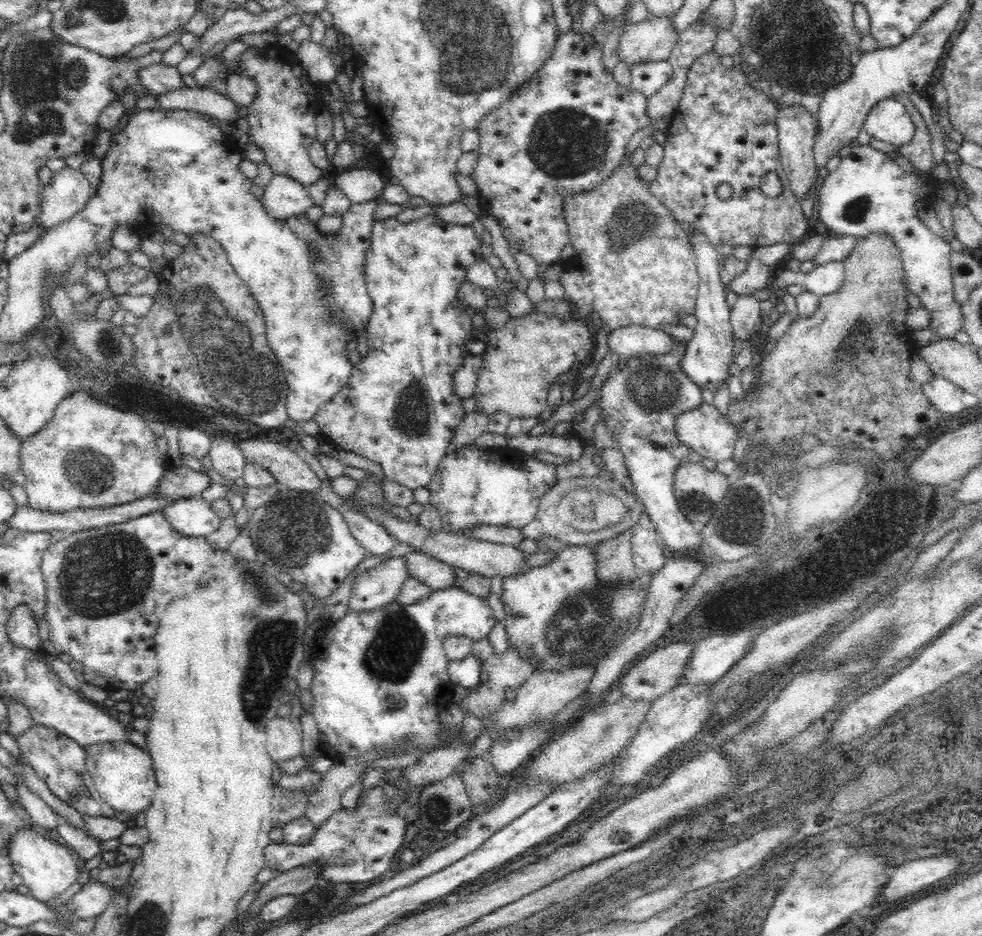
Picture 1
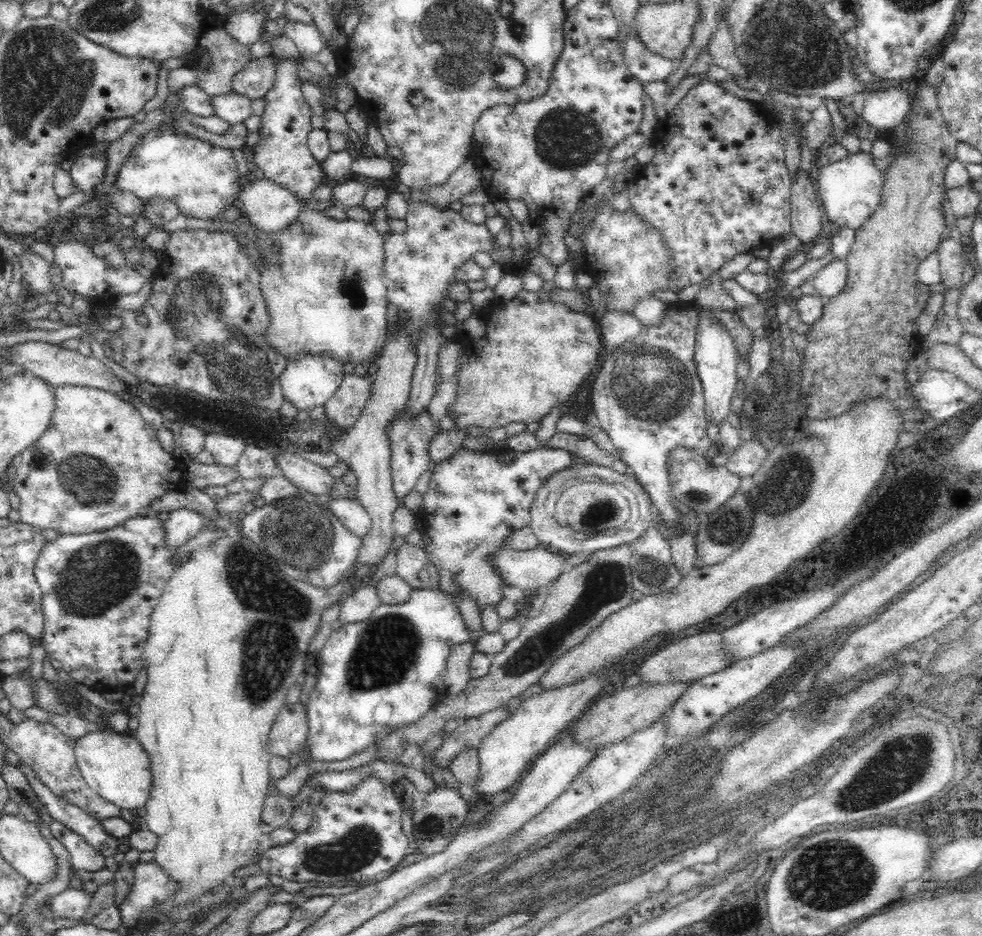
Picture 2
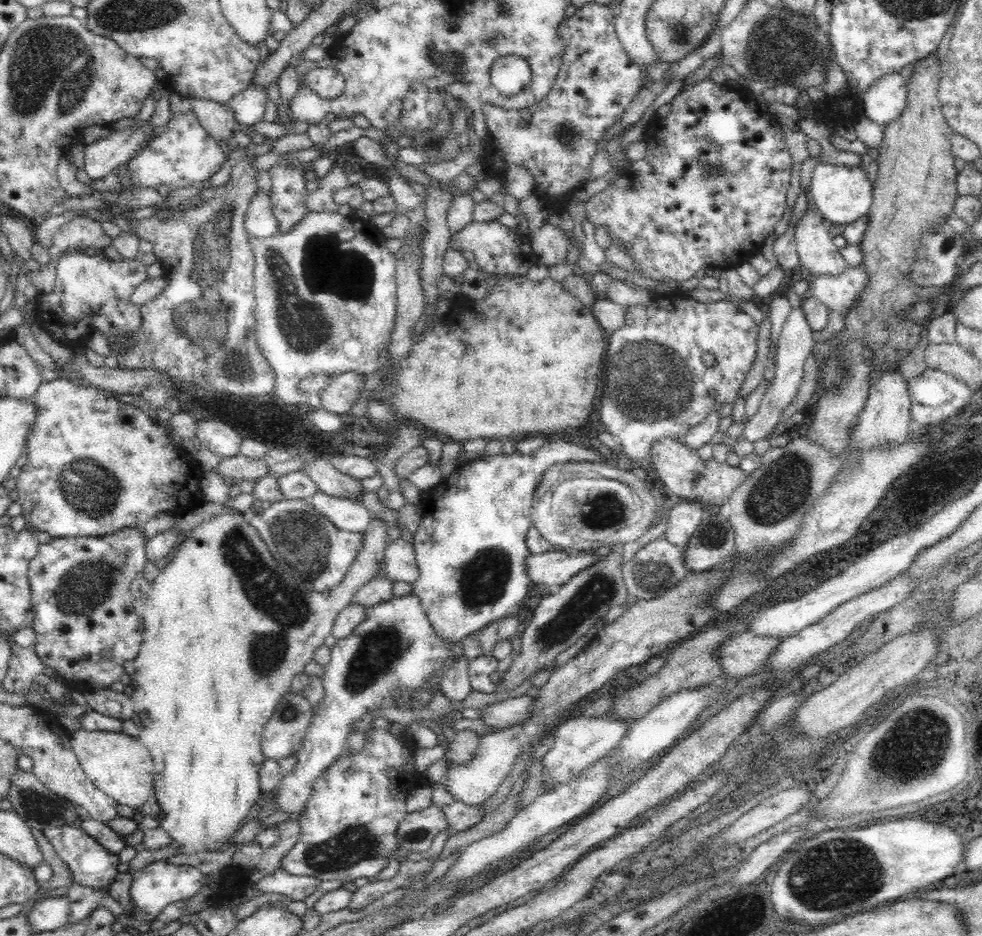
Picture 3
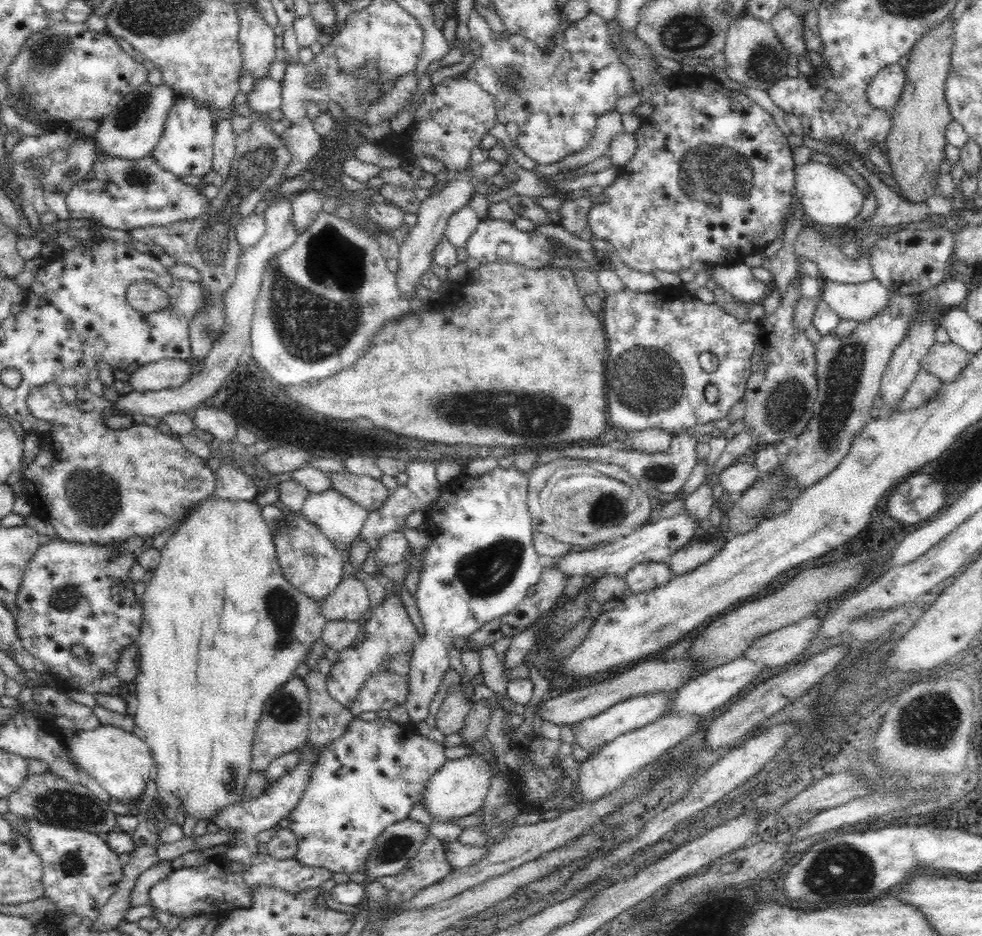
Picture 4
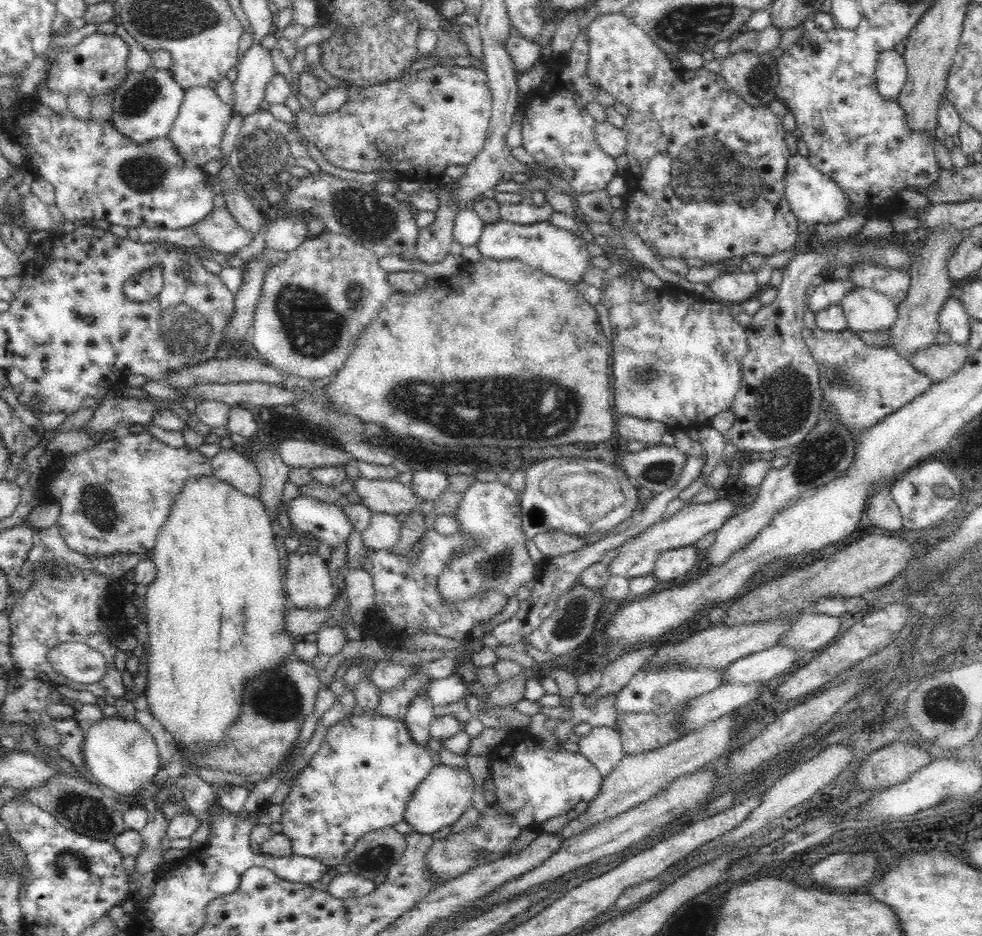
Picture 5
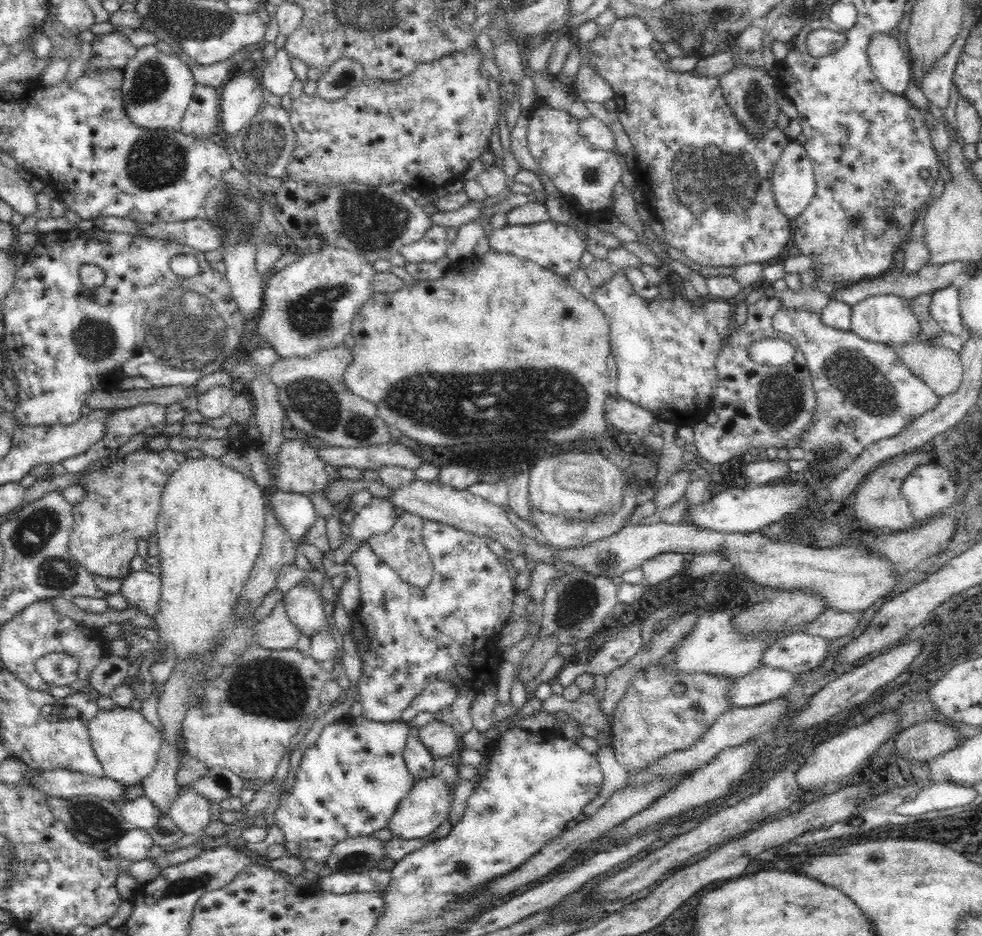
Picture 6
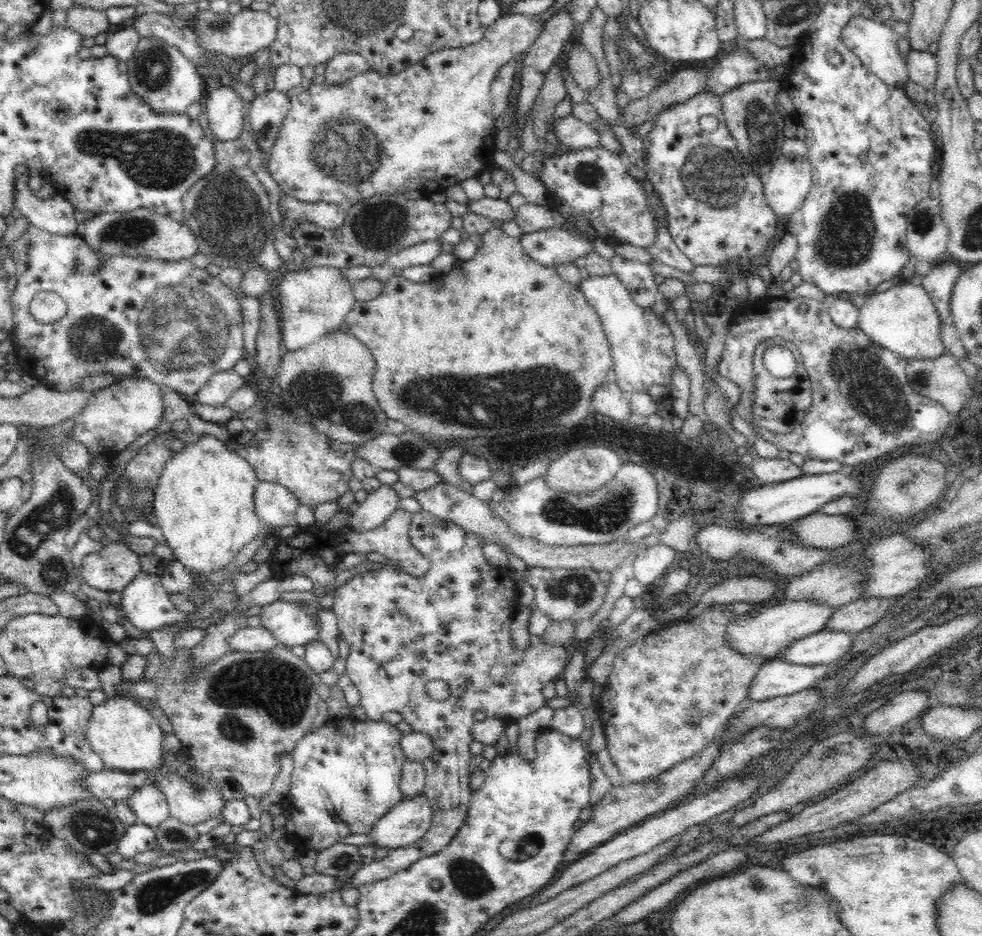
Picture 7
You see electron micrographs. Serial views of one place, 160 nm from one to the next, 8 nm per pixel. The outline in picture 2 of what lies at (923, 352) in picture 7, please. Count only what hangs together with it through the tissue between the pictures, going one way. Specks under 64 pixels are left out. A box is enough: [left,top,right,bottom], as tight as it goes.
[810,258,846,298]

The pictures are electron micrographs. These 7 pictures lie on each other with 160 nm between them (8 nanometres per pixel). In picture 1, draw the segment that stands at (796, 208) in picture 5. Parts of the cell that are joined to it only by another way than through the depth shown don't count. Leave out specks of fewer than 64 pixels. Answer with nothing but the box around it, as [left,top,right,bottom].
[816,143,964,340]

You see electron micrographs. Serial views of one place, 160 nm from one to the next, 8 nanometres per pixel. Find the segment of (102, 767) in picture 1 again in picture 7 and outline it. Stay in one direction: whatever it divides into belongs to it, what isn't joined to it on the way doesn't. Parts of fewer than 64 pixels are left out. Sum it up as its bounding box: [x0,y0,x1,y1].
[86,694,163,773]

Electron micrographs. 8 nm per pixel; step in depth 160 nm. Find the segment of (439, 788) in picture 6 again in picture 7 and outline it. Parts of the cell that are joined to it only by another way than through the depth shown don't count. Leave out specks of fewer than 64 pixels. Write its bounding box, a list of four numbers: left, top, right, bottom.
[368,792,432,847]

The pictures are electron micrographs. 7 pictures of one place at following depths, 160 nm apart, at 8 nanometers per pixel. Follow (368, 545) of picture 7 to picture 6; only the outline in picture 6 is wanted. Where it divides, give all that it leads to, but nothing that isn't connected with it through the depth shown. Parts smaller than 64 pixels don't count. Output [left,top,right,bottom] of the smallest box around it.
[367,511,432,588]

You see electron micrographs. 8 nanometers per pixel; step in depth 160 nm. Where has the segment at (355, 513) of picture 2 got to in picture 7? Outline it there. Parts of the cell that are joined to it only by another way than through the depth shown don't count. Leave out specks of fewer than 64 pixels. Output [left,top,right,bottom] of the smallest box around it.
[254,482,302,527]

